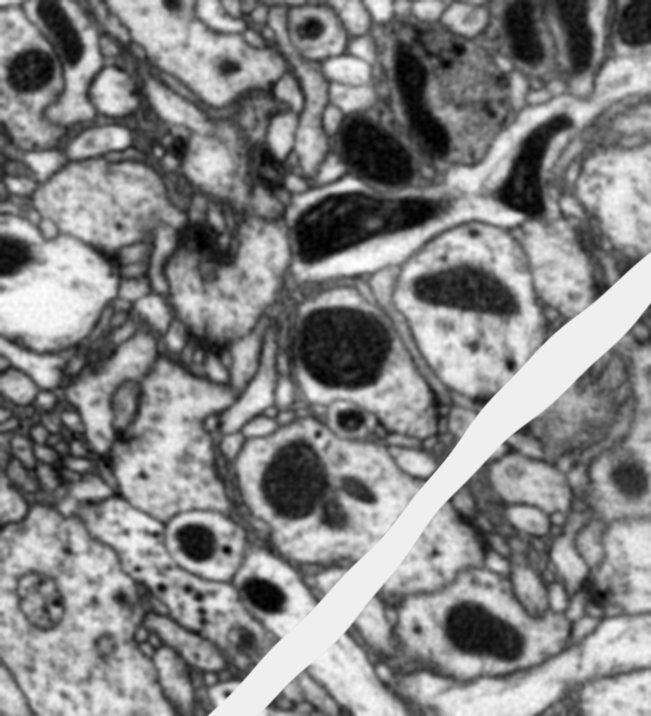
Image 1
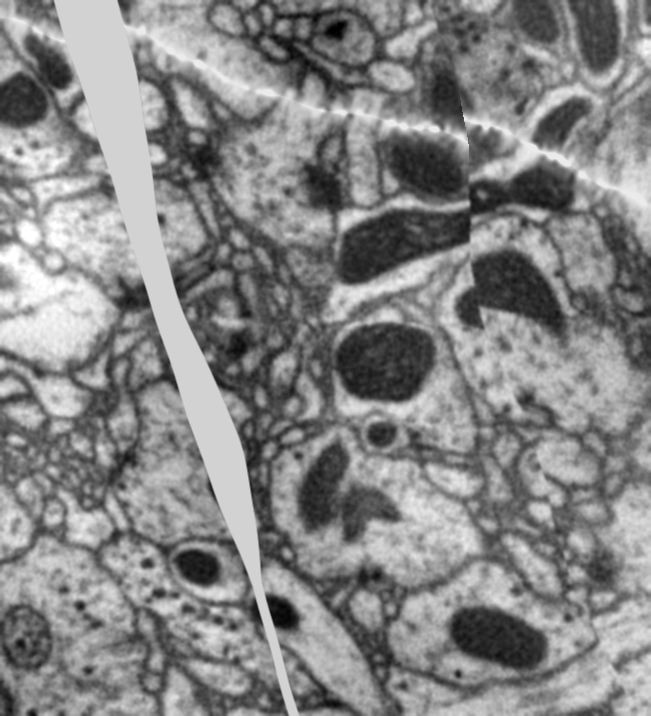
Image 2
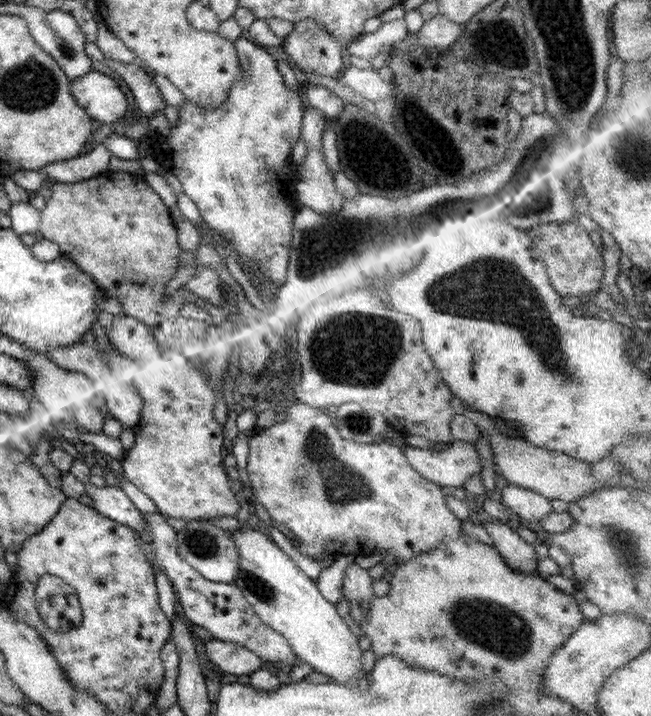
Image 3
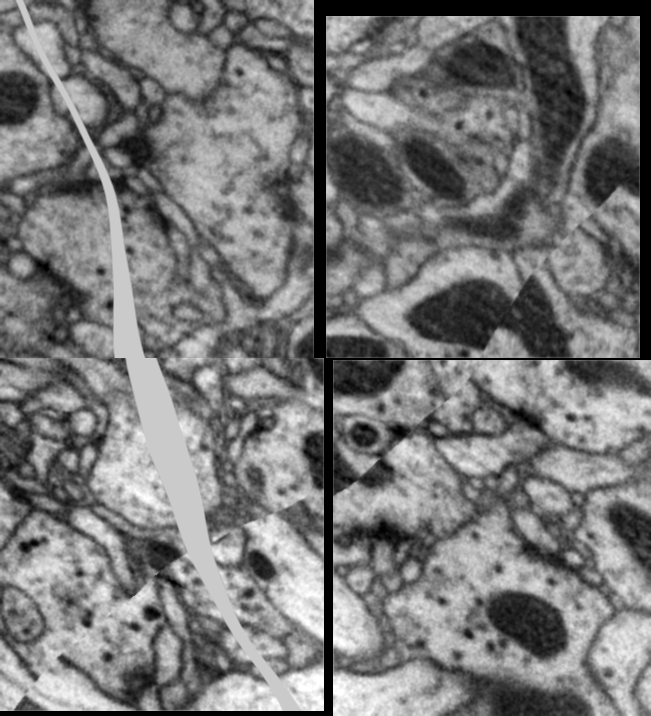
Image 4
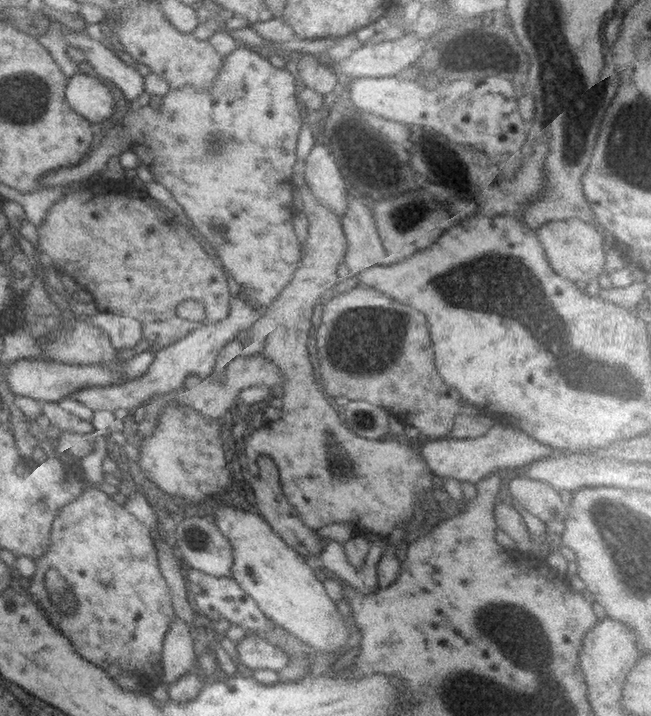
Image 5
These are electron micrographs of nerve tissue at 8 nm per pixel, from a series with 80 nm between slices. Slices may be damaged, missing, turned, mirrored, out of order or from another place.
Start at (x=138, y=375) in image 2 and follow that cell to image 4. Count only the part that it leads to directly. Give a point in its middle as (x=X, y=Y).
(x=102, y=344)

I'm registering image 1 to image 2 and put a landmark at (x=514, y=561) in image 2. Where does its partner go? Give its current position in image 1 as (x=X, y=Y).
(x=500, y=563)

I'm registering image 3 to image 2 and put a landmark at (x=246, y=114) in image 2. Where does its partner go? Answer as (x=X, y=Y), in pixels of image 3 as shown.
(x=209, y=108)

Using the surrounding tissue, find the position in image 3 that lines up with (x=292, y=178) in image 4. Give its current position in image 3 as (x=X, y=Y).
(x=299, y=175)

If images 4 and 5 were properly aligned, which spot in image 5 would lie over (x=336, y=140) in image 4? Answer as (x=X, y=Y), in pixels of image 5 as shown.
(x=339, y=125)

